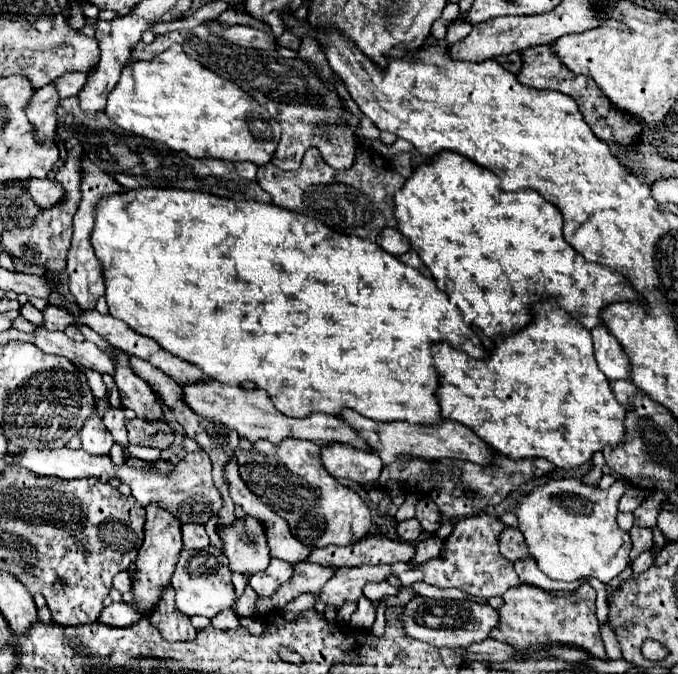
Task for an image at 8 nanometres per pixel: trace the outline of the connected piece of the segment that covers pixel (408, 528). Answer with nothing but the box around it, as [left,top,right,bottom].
[396,518,422,542]

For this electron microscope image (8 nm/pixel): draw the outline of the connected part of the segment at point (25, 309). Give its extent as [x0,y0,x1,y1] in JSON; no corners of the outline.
[20,303,44,327]

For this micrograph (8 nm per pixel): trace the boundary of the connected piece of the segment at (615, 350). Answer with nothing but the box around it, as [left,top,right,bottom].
[592,324,628,380]

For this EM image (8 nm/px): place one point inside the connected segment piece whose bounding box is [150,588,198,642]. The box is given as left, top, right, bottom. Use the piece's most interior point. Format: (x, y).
(175, 627)

